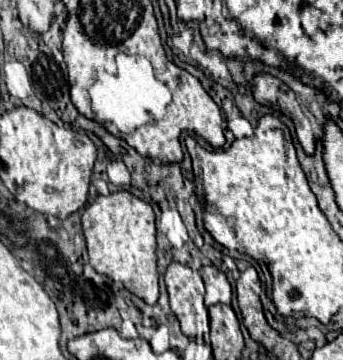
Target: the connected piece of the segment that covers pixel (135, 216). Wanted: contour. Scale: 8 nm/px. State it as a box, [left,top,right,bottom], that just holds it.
[82,190,160,304]

